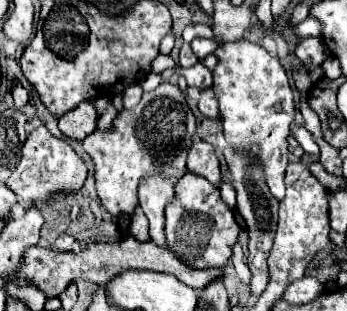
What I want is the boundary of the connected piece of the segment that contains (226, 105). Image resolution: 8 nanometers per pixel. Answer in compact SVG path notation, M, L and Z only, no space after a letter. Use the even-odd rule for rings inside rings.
M246 38L226 44L216 52L218 64L214 68L214 94L220 104L220 118L226 142L244 154L254 154L264 170L266 184L272 196L280 202L284 198L284 172L288 166L288 136L296 116L294 92L290 88L286 70L270 56L266 48Z

